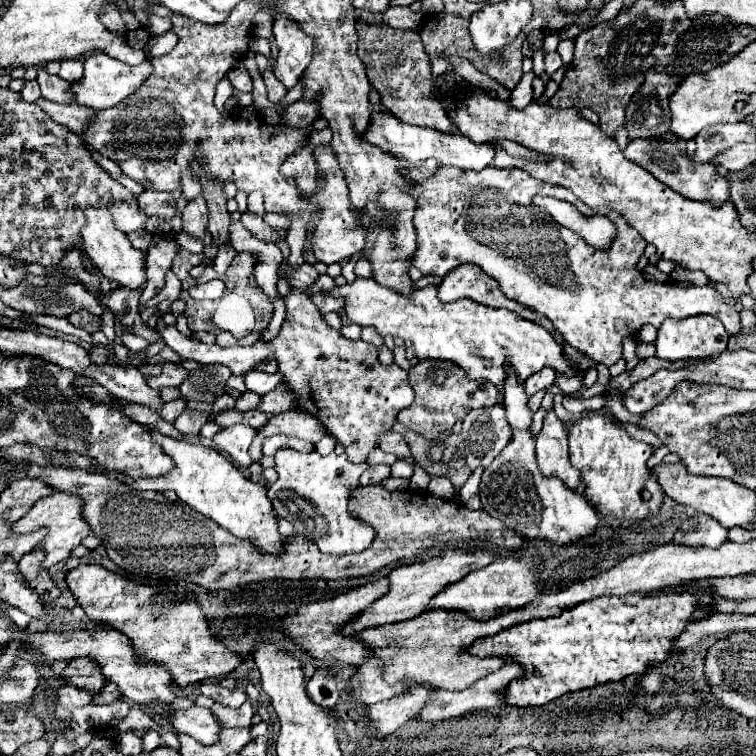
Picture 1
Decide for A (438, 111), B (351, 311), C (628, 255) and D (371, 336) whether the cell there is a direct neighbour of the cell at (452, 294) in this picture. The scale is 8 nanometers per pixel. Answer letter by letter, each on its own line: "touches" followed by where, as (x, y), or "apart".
A: apart
B: touches (494, 307)
C: touches (506, 295)
D: apart

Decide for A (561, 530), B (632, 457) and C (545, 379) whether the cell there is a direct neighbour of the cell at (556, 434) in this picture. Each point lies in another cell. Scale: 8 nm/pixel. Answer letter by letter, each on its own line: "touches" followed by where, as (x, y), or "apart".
A: touches (546, 475)
B: touches (569, 456)
C: apart

